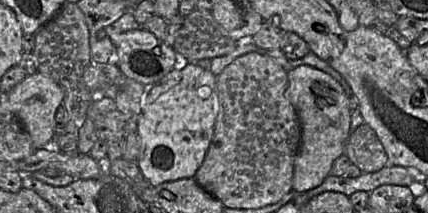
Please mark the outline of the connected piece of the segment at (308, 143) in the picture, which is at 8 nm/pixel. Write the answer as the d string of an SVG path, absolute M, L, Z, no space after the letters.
M306 65L288 71L288 99L300 121L300 147L294 161L292 191L305 193L319 186L330 175L333 162L343 155L351 123L351 109L338 81Z

